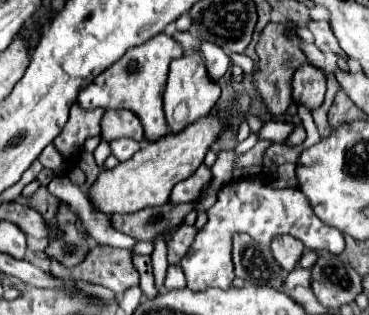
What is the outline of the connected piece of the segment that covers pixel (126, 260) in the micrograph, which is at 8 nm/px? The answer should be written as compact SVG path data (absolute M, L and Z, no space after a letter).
M136 242L134 248L130 248L130 250L120 250L120 248L106 246L106 244L94 244L94 250L90 250L88 260L86 260L82 266L64 268L64 266L60 266L58 262L52 260L48 272L50 272L54 278L58 278L58 280L82 278L82 280L88 280L88 282L102 284L102 286L110 288L112 292L116 292L116 294L122 294L126 288L138 284L138 270L136 270L134 264L132 264L132 256L134 256L134 254L152 254L152 252L154 252L152 242Z

